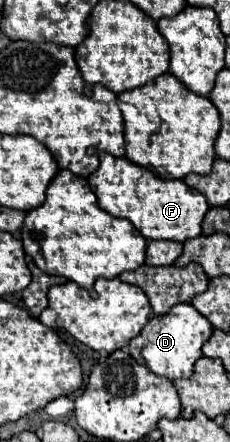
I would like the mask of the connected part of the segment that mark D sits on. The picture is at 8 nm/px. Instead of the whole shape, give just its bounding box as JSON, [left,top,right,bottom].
[130,304,212,380]

